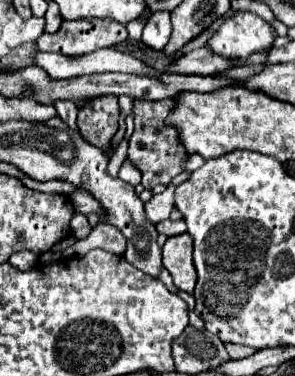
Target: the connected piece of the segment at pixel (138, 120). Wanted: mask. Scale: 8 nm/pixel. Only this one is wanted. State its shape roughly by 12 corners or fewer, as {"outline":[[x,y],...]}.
{"outline":[[169,98],[135,100],[129,160],[143,186],[183,172],[185,148],[167,130]]}

